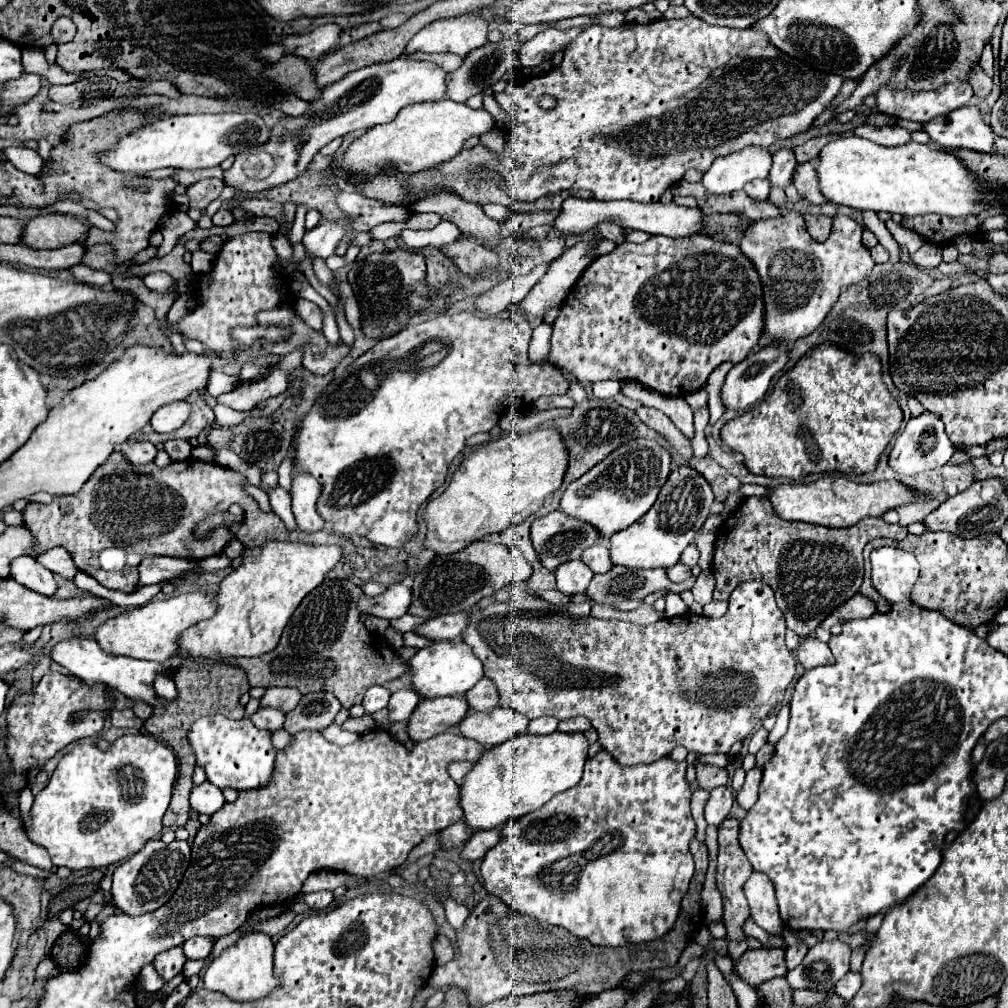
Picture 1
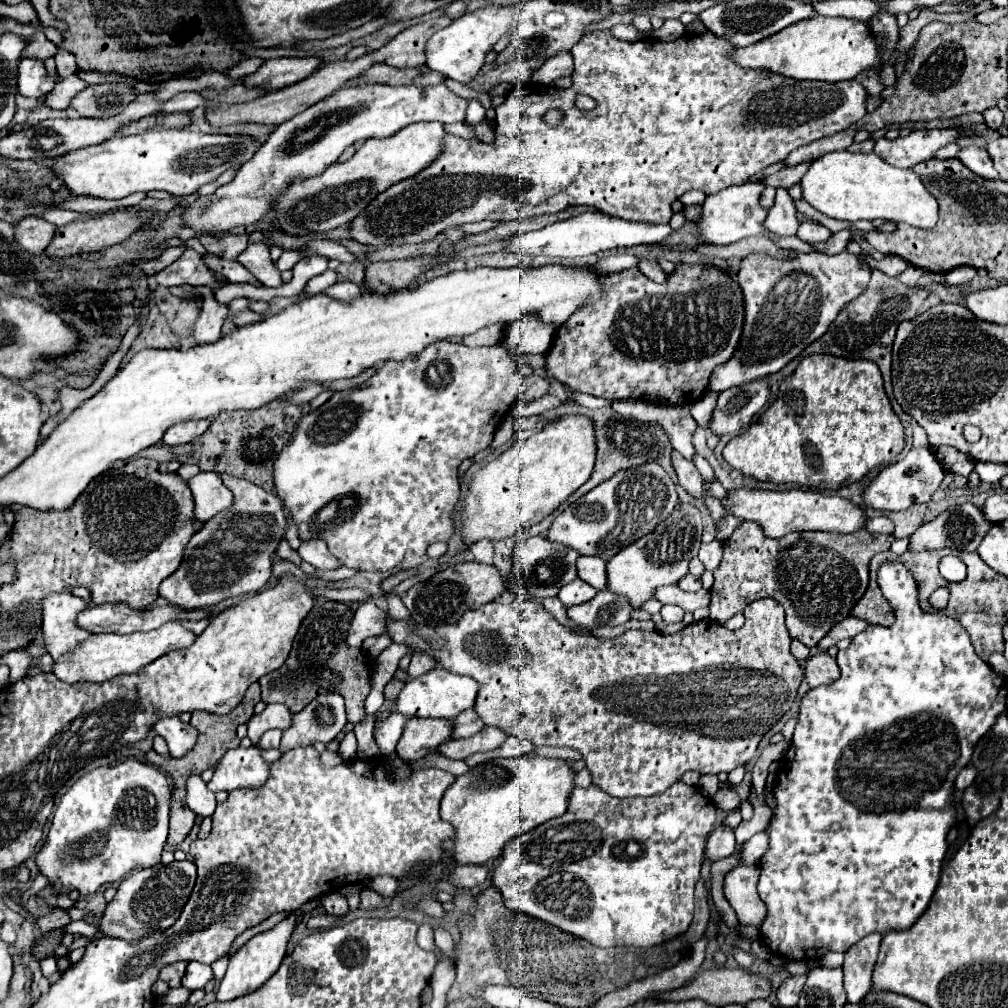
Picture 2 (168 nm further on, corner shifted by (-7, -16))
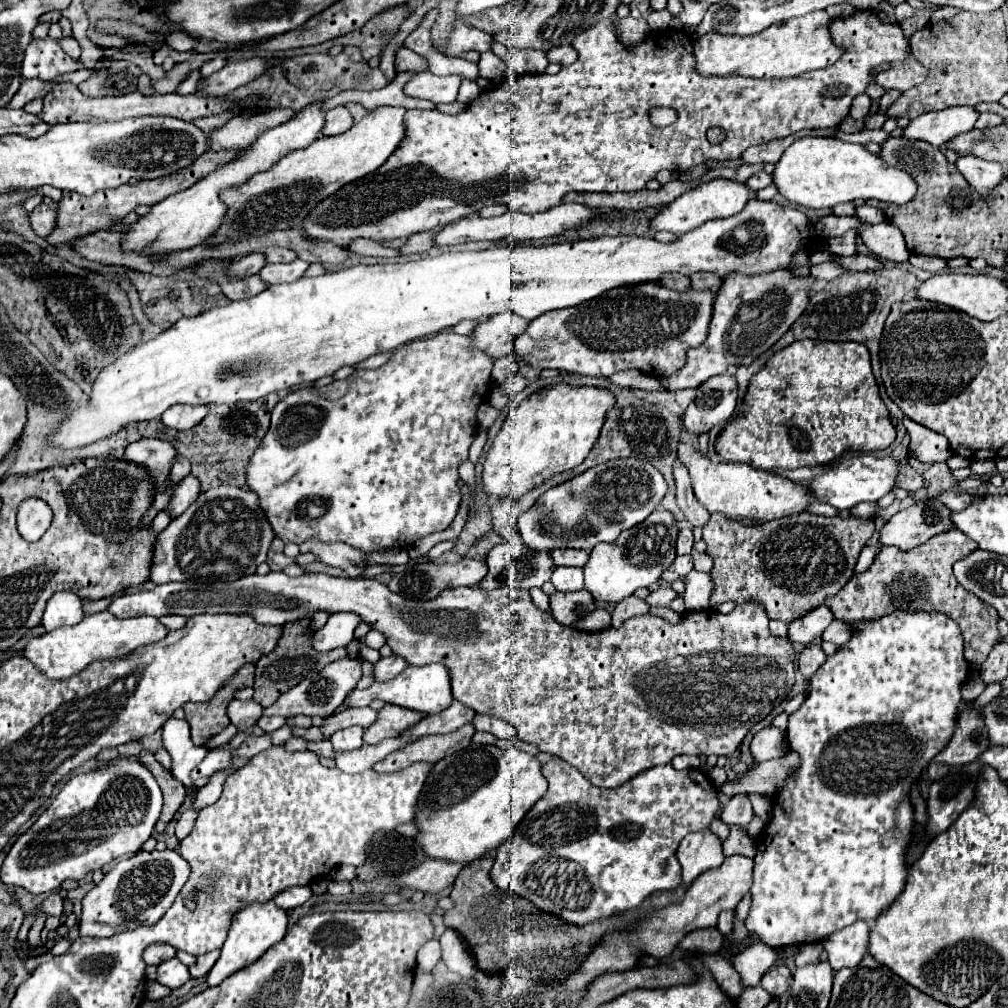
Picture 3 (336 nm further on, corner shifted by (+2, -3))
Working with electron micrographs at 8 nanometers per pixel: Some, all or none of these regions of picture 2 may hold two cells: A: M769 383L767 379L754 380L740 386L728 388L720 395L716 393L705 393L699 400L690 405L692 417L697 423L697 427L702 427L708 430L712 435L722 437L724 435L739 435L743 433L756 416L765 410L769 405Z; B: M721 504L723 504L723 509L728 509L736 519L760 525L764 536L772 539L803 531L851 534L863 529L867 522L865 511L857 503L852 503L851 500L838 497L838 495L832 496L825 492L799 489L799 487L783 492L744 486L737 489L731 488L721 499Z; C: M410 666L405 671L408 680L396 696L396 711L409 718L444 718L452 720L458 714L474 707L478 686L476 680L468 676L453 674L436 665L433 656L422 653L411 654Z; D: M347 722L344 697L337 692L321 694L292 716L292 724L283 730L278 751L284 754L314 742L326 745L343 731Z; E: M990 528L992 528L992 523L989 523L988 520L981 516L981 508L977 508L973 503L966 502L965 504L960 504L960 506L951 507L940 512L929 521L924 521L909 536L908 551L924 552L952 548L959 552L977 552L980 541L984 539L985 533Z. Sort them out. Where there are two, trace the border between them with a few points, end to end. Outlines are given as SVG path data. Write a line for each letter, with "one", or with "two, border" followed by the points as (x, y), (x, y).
A: two, border (719, 395), (710, 414), (708, 429)
B: one
C: two, border (436, 667), (422, 674), (408, 679)
D: one
E: one

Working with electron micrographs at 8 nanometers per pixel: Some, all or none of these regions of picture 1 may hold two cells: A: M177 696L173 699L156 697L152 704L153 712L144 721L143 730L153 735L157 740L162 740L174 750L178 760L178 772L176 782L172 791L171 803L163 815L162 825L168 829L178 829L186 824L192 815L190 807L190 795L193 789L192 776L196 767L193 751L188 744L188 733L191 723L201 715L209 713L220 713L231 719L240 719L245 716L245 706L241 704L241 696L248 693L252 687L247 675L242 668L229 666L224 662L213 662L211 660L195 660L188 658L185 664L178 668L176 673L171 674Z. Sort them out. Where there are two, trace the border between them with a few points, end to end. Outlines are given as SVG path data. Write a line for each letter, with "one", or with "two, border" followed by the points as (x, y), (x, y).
A: one

